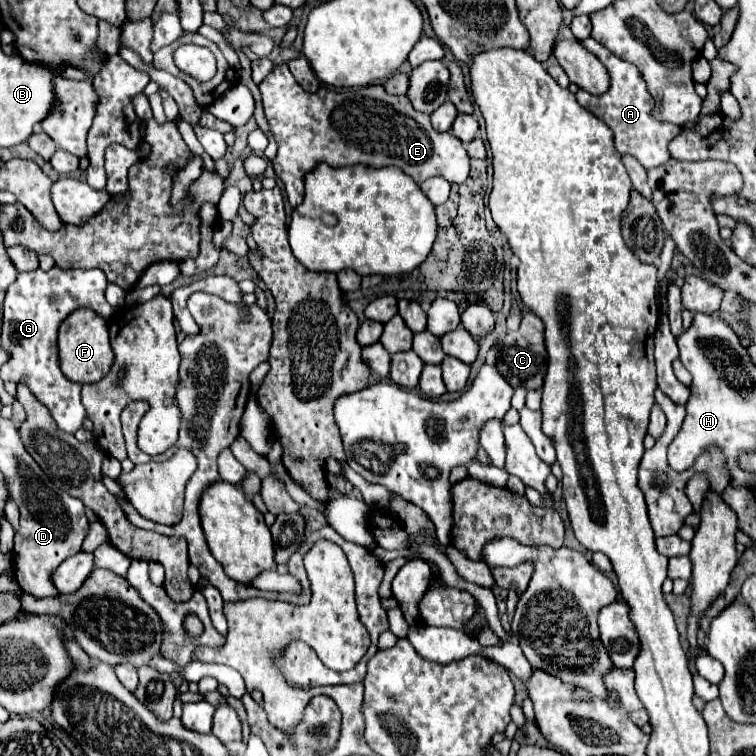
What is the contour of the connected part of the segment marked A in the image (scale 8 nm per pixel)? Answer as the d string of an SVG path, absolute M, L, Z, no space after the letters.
M586 38L582 44L588 46L588 50L592 50L600 58L600 62L606 66L606 70L610 74L610 88L608 88L608 92L600 94L600 96L588 94L585 90L578 90L575 94L578 98L578 104L588 108L590 112L594 112L598 118L602 118L614 130L616 150L620 154L634 156L646 170L666 164L670 160L668 144L670 144L672 138L676 138L682 132L682 128L674 126L670 122L662 122L662 120L652 118L654 98L648 92L640 70L632 62L628 62L624 58L618 58L608 48L598 44L594 38Z

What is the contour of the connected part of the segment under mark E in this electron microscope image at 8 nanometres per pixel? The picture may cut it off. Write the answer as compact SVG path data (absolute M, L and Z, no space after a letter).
M282 64L282 66L274 66L274 70L272 70L272 72L260 82L258 88L260 88L260 92L262 92L264 114L266 114L266 120L268 120L270 132L272 132L276 144L278 144L278 154L276 154L276 158L272 160L272 164L274 164L276 176L278 176L278 178L284 182L284 186L286 186L288 202L290 202L292 206L298 206L298 204L304 200L304 176L306 176L308 172L312 172L320 162L326 162L326 164L330 164L330 166L334 166L334 168L336 168L336 166L352 166L352 164L366 164L366 166L374 166L374 168L396 166L396 168L400 168L402 172L406 172L408 176L412 176L414 182L418 182L418 184L422 184L422 182L428 180L430 176L442 176L442 178L446 178L448 182L464 182L464 180L468 178L468 172L470 172L470 158L468 158L468 152L466 152L464 144L462 144L452 132L450 132L450 134L448 134L448 132L446 132L446 134L436 132L436 130L432 128L432 124L430 124L430 116L428 116L428 114L420 114L418 110L412 108L412 104L408 102L406 96L392 96L392 94L388 94L380 84L374 84L374 86L362 86L362 88L352 88L352 90L348 90L348 92L334 92L334 88L322 86L316 94L308 94L308 92L304 92L304 90L300 88L300 84L294 80L294 76L290 74L288 66Z

